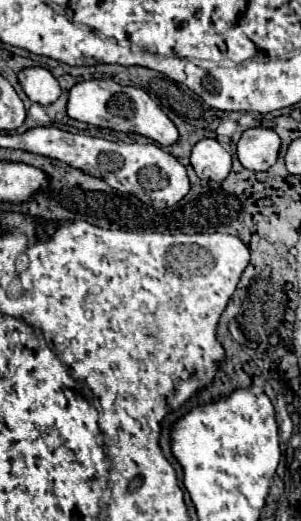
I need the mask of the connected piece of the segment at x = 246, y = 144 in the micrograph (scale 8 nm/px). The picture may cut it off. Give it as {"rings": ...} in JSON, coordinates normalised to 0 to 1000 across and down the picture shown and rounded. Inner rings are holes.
{"rings":[[[884,244],[817,248],[791,271],[791,305],[831,328],[897,324],[930,290],[930,263]]]}

